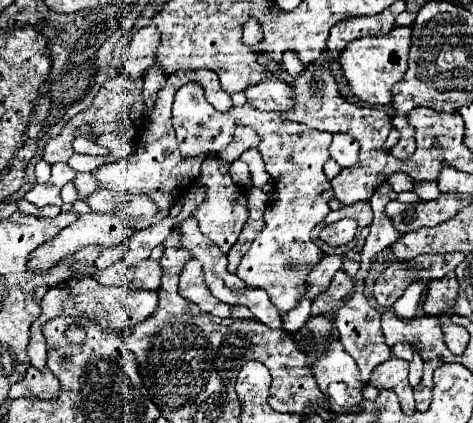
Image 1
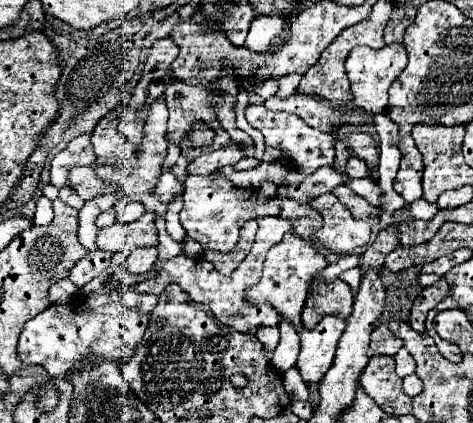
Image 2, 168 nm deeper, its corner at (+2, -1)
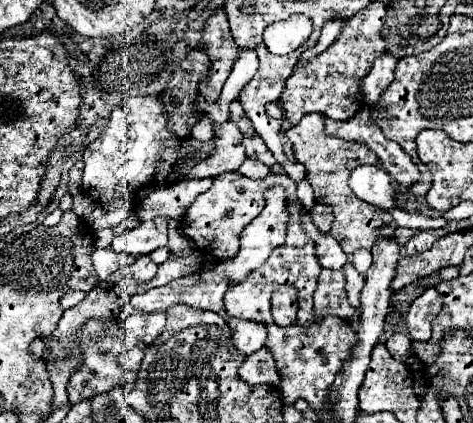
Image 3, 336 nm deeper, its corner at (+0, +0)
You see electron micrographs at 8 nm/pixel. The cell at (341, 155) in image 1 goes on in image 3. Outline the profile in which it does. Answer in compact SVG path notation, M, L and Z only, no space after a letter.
M362 164L354 168L350 174L350 188L354 194L358 194L360 200L366 200L378 208L390 210L392 206L396 206L390 176L380 166Z

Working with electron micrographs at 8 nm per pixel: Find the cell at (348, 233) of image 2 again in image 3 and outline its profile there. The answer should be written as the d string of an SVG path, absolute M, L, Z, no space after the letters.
M316 202L312 206L310 214L312 214L312 220L314 220L314 224L318 226L320 232L328 232L330 230L330 224L332 224L332 210L330 210L330 206Z

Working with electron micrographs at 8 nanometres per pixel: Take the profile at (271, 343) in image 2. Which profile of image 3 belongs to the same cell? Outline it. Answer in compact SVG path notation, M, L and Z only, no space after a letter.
M264 346L258 352L250 354L244 364L238 368L238 376L248 382L248 384L258 384L258 382L270 382L278 386L280 376L276 370L276 362L272 358L272 352Z

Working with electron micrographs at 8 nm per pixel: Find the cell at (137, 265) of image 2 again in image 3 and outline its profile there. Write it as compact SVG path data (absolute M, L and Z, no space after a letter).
M144 254L144 256L138 256L136 258L136 262L130 266L130 270L132 270L132 276L138 282L148 282L148 280L154 278L158 266L152 262L152 258L148 254Z

